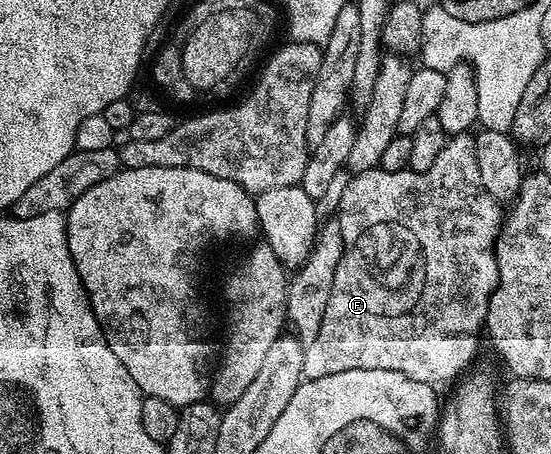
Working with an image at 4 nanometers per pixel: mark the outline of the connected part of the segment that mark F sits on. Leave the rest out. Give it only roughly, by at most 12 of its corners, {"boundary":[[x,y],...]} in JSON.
{"boundary":[[475,139],[354,174],[307,379],[437,387],[478,354],[504,221]]}

